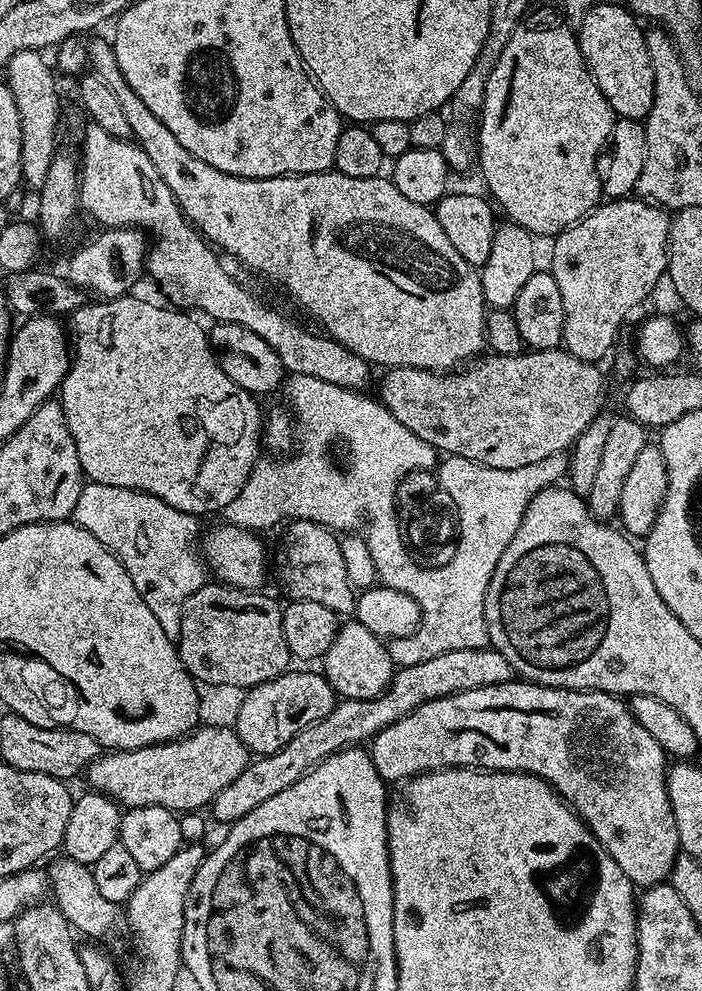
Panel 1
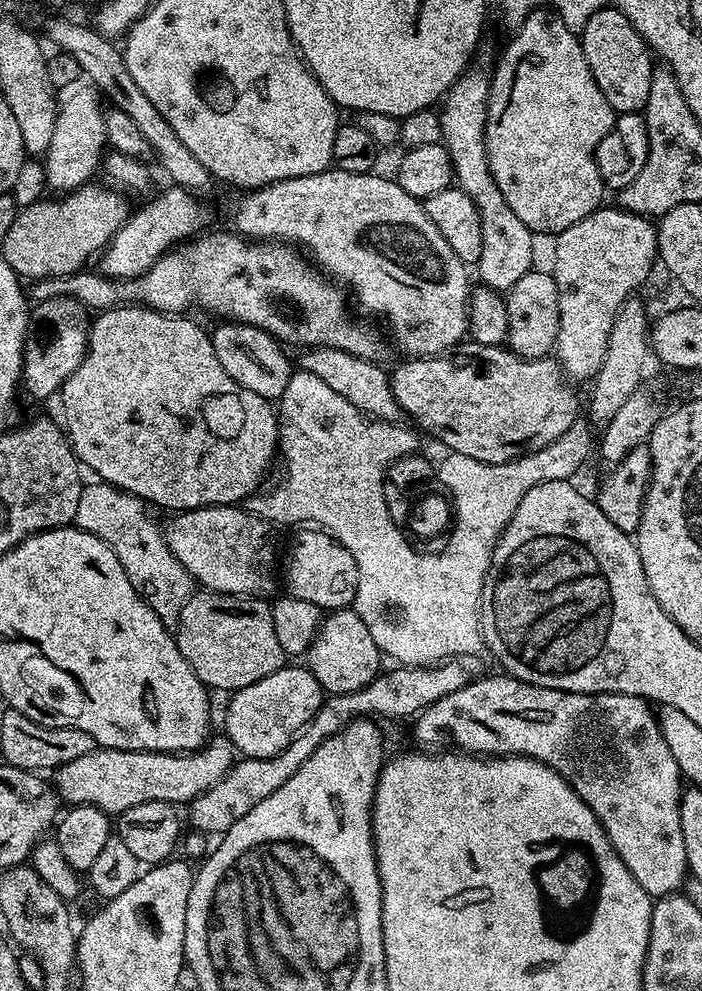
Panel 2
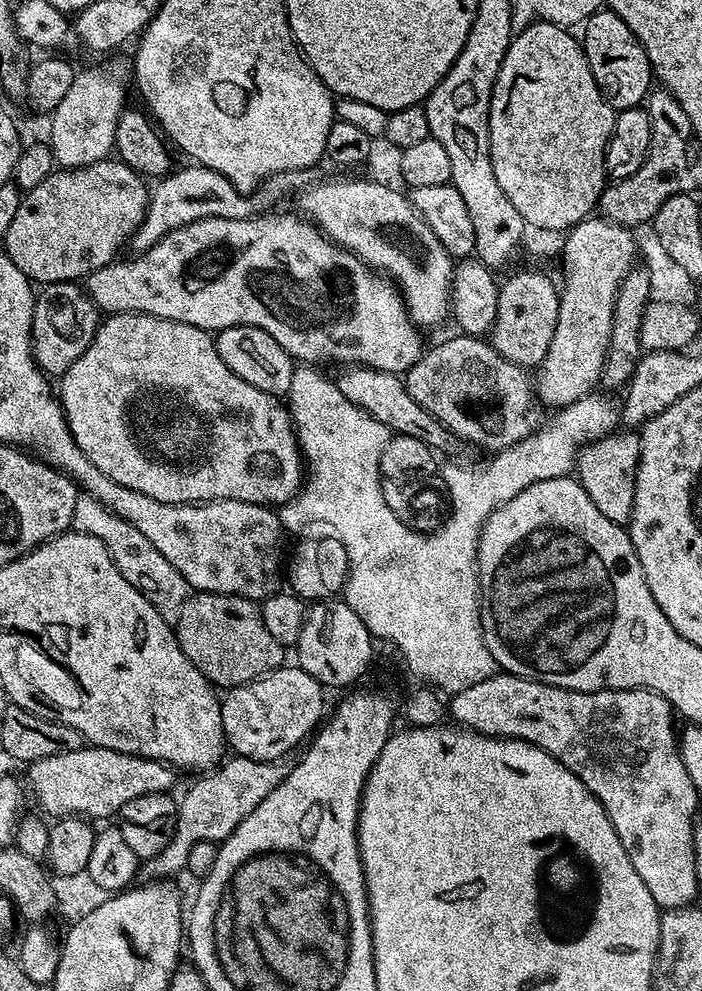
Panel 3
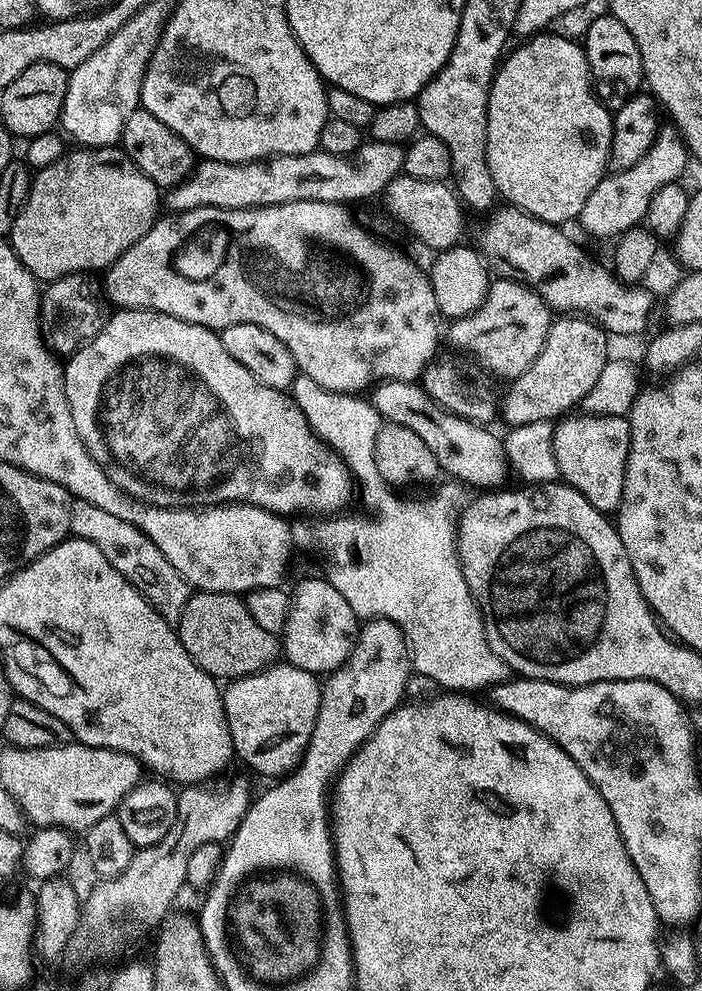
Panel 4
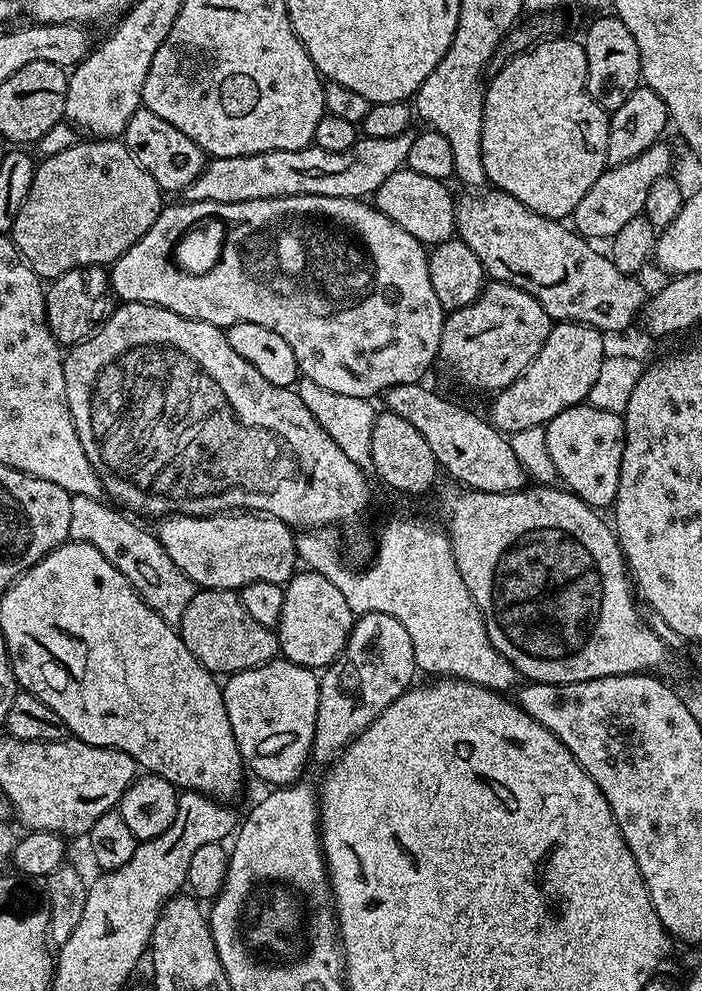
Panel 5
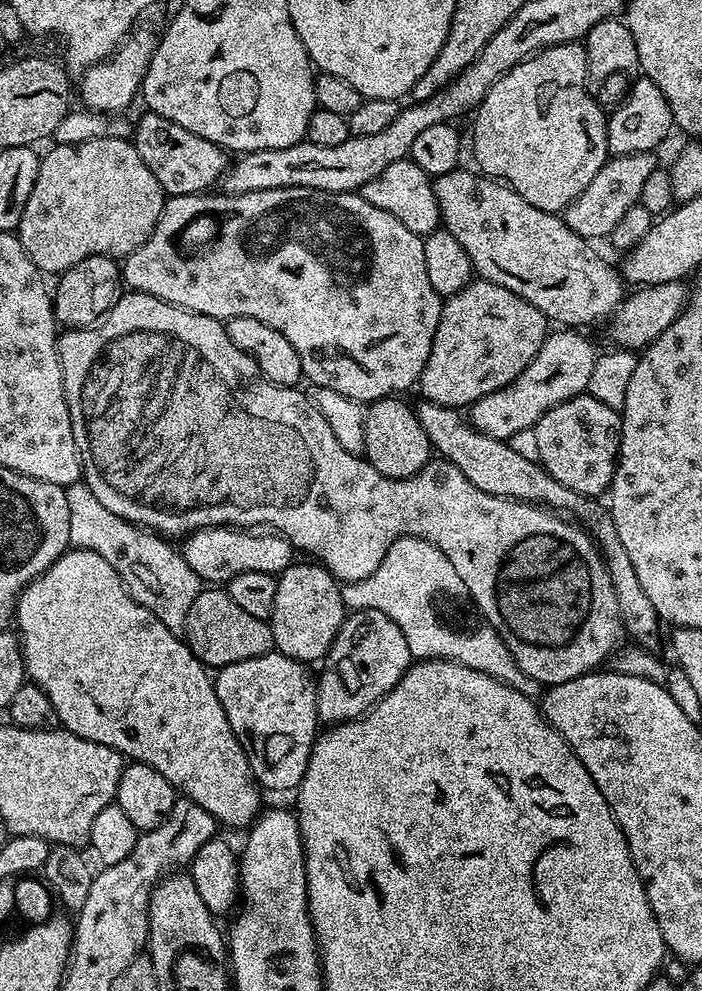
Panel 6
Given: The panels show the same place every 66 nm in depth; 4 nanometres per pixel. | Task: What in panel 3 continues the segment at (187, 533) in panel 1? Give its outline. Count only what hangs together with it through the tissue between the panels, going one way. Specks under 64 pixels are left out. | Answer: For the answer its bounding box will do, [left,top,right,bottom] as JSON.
[72,494,190,626]

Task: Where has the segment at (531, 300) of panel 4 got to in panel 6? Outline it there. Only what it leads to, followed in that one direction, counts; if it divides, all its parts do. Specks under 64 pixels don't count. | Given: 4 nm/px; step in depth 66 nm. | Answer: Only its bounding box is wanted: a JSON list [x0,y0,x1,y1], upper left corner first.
[418,278,549,410]

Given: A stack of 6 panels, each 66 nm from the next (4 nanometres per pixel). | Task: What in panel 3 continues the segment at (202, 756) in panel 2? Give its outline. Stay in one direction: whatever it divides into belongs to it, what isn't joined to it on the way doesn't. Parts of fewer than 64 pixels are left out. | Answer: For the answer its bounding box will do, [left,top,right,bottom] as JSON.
[27,746,177,821]

